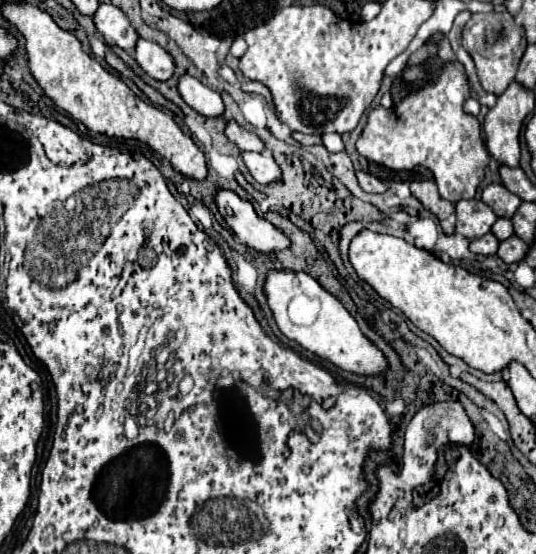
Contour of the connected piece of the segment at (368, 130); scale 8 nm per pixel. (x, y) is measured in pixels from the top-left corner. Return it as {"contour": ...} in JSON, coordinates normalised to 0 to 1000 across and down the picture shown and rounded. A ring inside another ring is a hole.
{"contour":[[[828,112],[813,144],[799,144],[784,159],[769,162],[761,173],[735,188],[731,195],[701,191],[687,202],[687,220],[664,253],[664,274],[679,282],[687,292],[713,296],[728,307],[769,307],[772,300],[791,300],[810,314],[817,332],[817,347],[828,361],[851,368],[858,361],[881,361],[892,332],[903,321],[907,300],[914,292],[914,278],[899,256],[896,220],[888,209],[866,202],[866,184],[877,177],[877,155],[858,112]]]}

